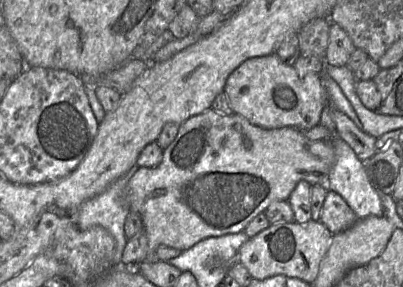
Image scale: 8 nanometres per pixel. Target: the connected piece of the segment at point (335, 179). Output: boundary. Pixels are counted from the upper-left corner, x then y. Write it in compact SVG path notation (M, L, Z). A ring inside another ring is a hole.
M331 136L335 161L329 172L329 190L338 193L358 219L383 216L379 194L371 186L362 162L352 148L337 136Z

